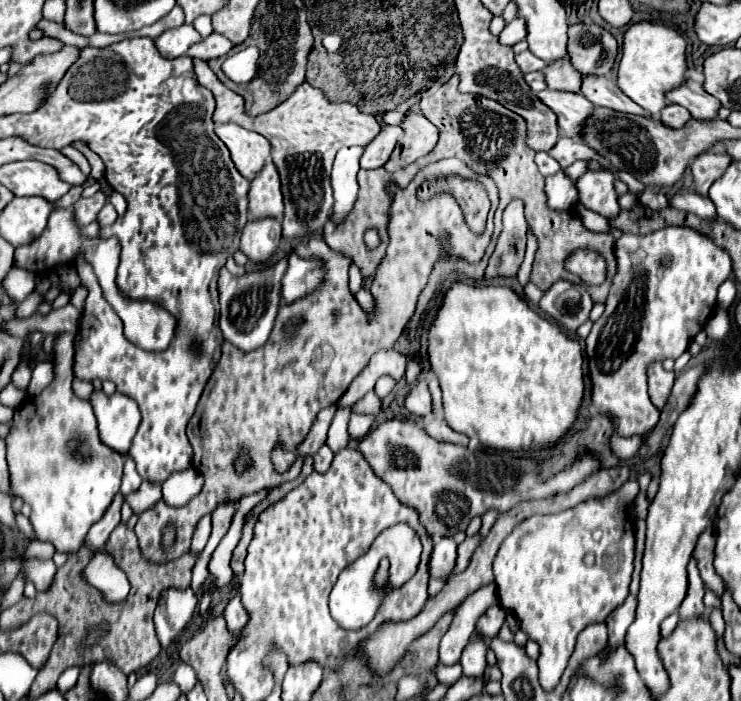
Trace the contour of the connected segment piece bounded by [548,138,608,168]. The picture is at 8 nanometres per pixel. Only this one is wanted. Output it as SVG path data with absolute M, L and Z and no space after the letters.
M560 138L560 140L556 142L556 146L554 146L548 154L550 154L550 156L552 156L552 158L562 166L562 168L574 164L576 160L588 160L588 158L600 160L602 164L608 162L606 158L598 156L592 148L588 148L586 144L576 142L576 140L572 140L572 138Z

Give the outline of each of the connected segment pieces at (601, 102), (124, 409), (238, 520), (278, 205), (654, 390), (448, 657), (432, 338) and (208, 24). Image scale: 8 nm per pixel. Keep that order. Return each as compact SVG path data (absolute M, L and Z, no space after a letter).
M582 76L582 94L596 106L606 106L616 112L646 114L636 102L632 102L610 76Z
M102 390L92 392L90 404L98 420L100 440L112 450L126 454L140 424L138 404L120 392L106 396Z
M260 490L252 496L246 496L244 500L240 500L238 504L238 510L232 518L232 526L228 530L228 534L224 536L224 540L220 542L220 546L216 548L214 552L214 558L210 560L208 564L208 570L210 570L210 576L212 576L212 582L218 584L218 586L228 586L232 582L232 568L230 568L230 558L232 558L232 552L234 548L238 546L240 538L242 538L242 530L244 530L244 522L246 522L246 516L248 512L260 504L266 496L268 496L270 490Z
M268 160L260 170L260 174L250 182L248 200L250 200L248 204L250 220L268 218L268 216L282 220L284 204L280 192L280 178L272 160Z
M652 364L648 368L648 384L650 384L650 398L652 404L662 410L670 392L672 392L672 384L674 384L676 376L672 372L666 372L662 368L662 364Z
M488 584L488 588L476 590L470 598L466 598L458 606L456 616L452 618L452 624L440 642L440 662L442 664L454 664L460 660L462 648L470 642L474 634L476 620L482 616L484 610L488 610L488 606L494 606L496 602L498 602L496 586Z
M454 282L428 328L428 362L442 388L446 424L468 438L478 438L482 446L540 452L552 448L576 422L584 392L582 346L578 340L562 334L556 322L536 314L508 286Z
M208 15L197 17L193 22L193 26L198 30L202 38L206 38L213 31L211 17Z

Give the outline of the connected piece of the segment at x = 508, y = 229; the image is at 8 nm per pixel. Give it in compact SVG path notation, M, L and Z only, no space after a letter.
M512 200L502 214L502 232L496 242L496 250L490 256L490 264L486 270L486 278L516 276L526 250L526 218L524 204L520 200Z

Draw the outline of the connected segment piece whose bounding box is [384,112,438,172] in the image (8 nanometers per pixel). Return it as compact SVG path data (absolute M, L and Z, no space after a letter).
M408 112L400 128L404 130L403 137L396 144L400 150L400 166L398 162L386 162L384 168L388 172L396 172L428 154L438 142L438 129L422 116L422 112Z

